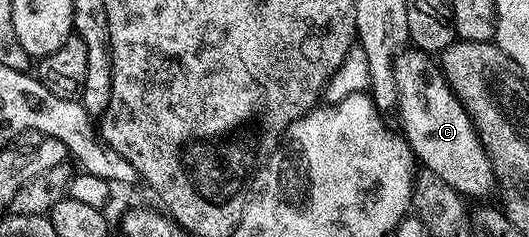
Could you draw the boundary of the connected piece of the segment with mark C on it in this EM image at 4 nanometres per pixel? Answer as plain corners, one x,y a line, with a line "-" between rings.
412,47
395,55
392,67
398,95
396,109
400,111
403,138
425,170
436,173
464,197
480,197
491,189
495,168
482,147
470,115
455,97
441,68
431,59
427,52

